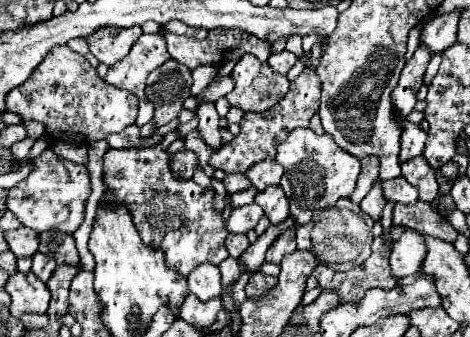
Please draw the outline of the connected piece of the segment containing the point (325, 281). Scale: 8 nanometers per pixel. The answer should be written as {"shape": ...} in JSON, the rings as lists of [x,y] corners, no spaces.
{"shape":[[[374,238],[372,254],[360,266],[356,266],[348,272],[336,272],[336,270],[320,264],[314,270],[314,276],[318,278],[320,288],[336,290],[342,298],[342,304],[356,302],[370,288],[388,290],[388,288],[396,286],[396,280],[390,274],[390,266],[388,266],[388,254],[390,254],[390,248],[384,246],[382,238]]]}

